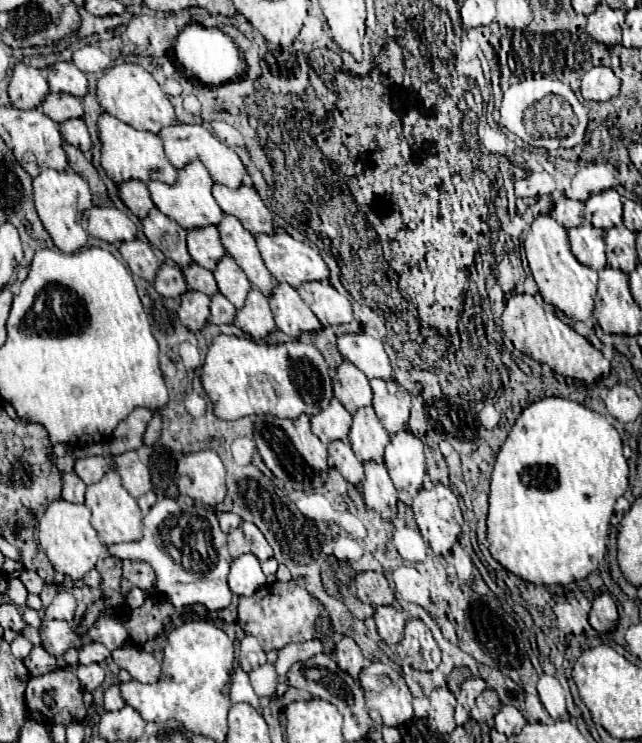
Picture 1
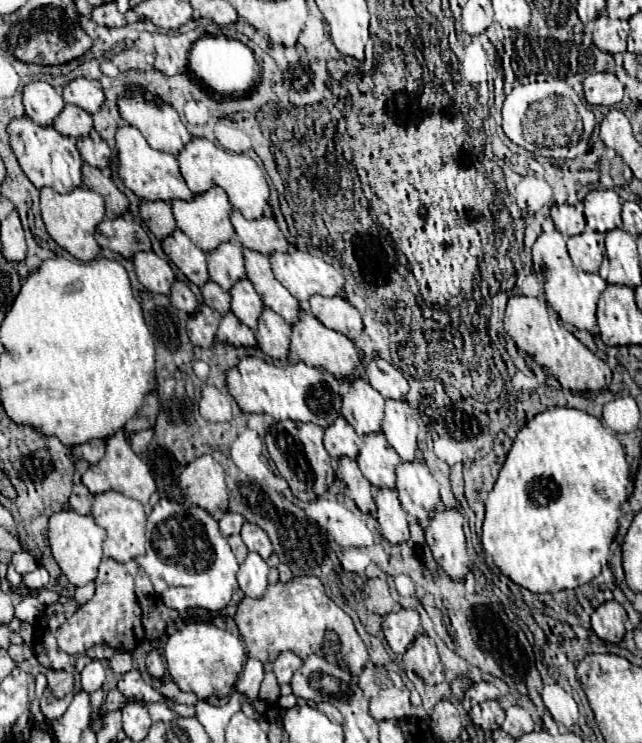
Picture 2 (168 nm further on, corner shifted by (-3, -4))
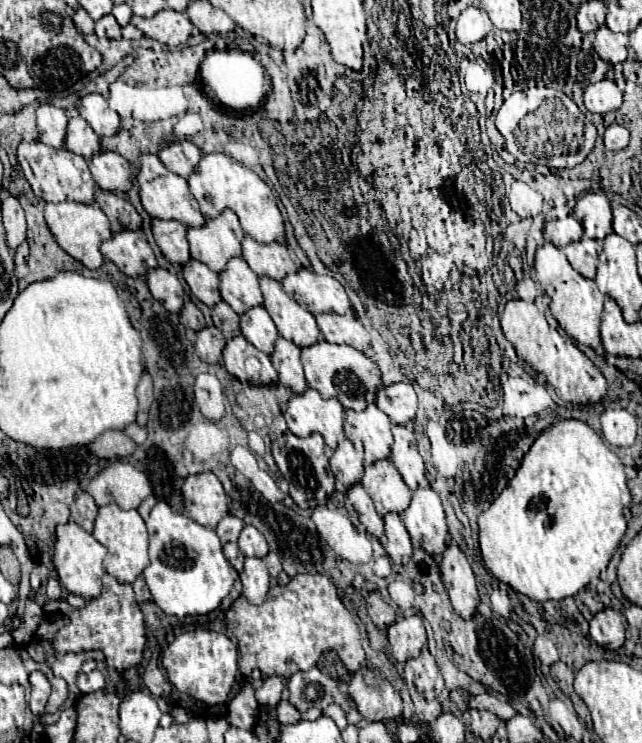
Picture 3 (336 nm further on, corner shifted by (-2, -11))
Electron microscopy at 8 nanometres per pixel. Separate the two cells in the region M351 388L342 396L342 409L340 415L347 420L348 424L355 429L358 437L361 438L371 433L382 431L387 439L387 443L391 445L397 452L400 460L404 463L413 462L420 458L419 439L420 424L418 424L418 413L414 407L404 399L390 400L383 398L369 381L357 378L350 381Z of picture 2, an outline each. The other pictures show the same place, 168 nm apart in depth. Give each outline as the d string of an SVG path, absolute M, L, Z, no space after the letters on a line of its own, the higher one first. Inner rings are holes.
M357 378L350 383L351 388L342 396L340 415L351 424L359 438L382 431L386 398L367 380Z
M386 399L382 432L404 463L413 462L420 458L419 439L420 424L418 413L404 399Z

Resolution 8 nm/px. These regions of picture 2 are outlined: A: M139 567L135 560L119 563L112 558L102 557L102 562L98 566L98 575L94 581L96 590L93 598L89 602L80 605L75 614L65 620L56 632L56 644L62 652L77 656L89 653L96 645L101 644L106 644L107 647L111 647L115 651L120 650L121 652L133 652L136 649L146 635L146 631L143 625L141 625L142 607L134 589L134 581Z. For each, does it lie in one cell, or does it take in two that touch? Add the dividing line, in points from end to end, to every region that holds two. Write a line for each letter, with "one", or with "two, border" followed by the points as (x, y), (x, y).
A: one

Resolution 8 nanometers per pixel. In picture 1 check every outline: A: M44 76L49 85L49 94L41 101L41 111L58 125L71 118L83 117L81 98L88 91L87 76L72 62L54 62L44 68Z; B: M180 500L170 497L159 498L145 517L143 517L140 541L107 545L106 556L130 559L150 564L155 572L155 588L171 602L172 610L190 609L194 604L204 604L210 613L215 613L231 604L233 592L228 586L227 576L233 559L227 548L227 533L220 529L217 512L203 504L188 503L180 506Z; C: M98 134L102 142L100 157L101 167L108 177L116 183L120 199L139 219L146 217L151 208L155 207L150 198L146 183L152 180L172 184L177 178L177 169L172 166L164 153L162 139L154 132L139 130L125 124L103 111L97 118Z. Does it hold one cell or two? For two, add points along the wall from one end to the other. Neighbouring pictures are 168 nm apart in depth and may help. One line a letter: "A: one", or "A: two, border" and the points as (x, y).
A: two, border (49, 91), (65, 91), (80, 99)
B: one
C: two, border (116, 183), (131, 178), (139, 179), (145, 183)

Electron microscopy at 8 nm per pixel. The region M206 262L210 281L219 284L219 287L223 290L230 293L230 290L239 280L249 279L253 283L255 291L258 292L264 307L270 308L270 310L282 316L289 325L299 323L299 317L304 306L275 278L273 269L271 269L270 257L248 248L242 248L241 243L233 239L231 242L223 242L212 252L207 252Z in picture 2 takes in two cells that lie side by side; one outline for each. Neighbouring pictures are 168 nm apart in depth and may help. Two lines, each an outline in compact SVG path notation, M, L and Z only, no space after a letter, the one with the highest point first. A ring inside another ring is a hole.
M239 241L223 242L212 252L206 253L210 281L230 293L235 283L246 279L245 257Z
M243 248L243 257L245 257L246 279L253 283L264 307L282 316L289 325L299 323L304 306L275 278L270 257L248 248Z

